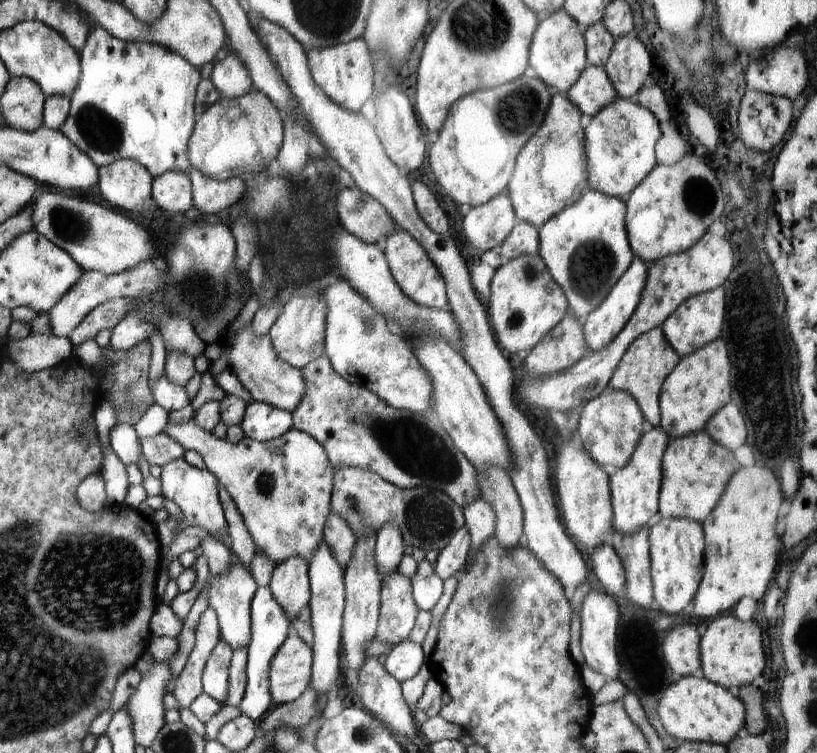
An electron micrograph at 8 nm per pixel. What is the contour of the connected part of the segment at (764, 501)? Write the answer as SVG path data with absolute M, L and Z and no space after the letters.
M741 466L734 472L718 504L701 522L705 536L704 574L686 612L702 619L712 618L732 610L744 596L758 602L766 594L782 548L782 542L774 542L780 506L780 484L768 468Z

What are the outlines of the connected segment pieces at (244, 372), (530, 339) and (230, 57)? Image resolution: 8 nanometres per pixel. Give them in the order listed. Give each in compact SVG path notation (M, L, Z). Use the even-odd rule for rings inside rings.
M229 323L228 328L218 334L216 343L222 348L222 354L214 362L214 367L221 372L224 370L232 372L240 380L240 384L250 392L253 401L294 412L294 408L298 408L298 404L300 404L300 400L303 400L304 392L306 392L306 382L304 382L300 367L279 359L273 350L268 334L256 336L250 330L250 324L232 332L232 326L233 324Z
M539 252L503 261L495 270L487 313L501 350L505 349L514 356L531 351L566 316L568 307L564 291L550 276Z
M229 45L226 58L214 64L209 79L220 92L220 98L240 98L252 85L246 64L234 54Z

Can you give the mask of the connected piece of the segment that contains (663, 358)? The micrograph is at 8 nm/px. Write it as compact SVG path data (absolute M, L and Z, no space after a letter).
M662 327L653 328L650 332L638 336L630 348L626 350L624 358L620 360L616 372L612 375L609 382L609 388L612 390L621 390L628 392L636 401L643 417L652 424L654 428L660 428L661 414L659 407L660 389L666 377L676 368L679 363L680 356L670 346Z

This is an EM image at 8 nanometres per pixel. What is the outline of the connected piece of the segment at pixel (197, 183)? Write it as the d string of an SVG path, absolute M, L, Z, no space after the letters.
M192 166L187 175L192 185L194 206L204 214L216 214L230 208L246 194L247 183L241 177L214 180Z

